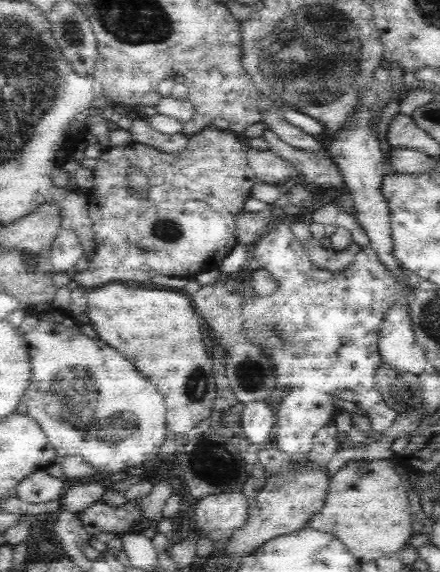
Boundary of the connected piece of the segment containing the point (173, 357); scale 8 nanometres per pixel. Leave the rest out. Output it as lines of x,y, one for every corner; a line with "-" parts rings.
114,281
89,291
86,310
89,324
98,332
100,340
122,352
122,356
126,356
138,368
138,372
142,372
142,376
154,378
154,384
158,386
158,392
165,400
168,433
180,440
183,440
194,426
209,418
217,397
217,386
212,376
212,360
208,358
208,352
204,348
198,316
188,300
190,297
186,293
130,288
126,284

